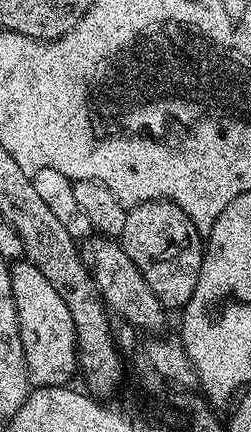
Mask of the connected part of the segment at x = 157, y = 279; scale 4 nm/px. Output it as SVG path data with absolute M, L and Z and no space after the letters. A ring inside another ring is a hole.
M166 199L133 204L127 213L126 226L120 231L118 243L141 271L158 302L168 310L183 309L198 284L198 274L202 270L205 245L202 233L179 206Z

